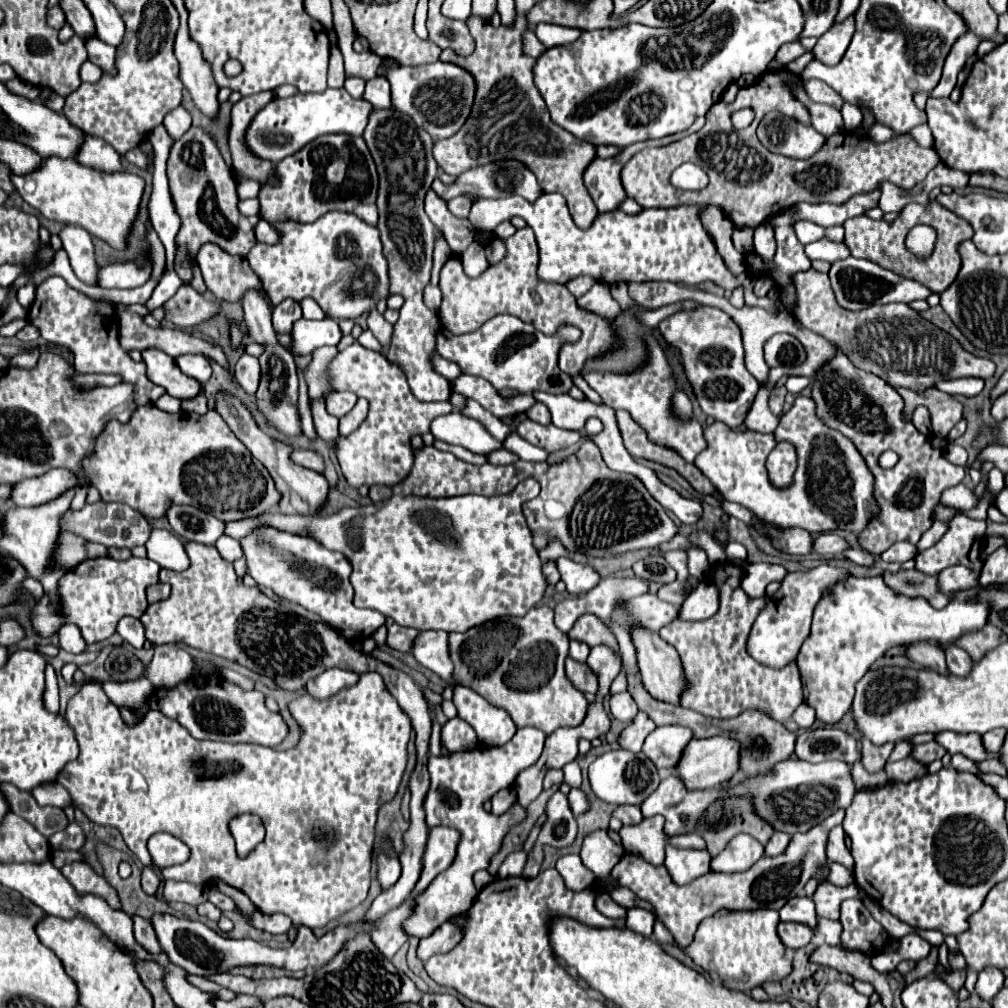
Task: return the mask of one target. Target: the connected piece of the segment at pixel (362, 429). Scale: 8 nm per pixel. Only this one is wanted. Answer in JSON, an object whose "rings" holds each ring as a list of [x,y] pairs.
{"rings":[[[358,342],[338,352],[336,360],[328,364],[328,372],[332,372],[332,388],[336,388],[336,392],[350,390],[370,402],[364,422],[346,438],[340,436],[334,444],[344,478],[354,488],[360,488],[362,484],[398,484],[410,474],[414,462],[410,436],[426,434],[436,416],[452,412],[452,404],[416,400],[408,388],[404,372],[396,364],[388,362],[386,356],[366,350]]]}

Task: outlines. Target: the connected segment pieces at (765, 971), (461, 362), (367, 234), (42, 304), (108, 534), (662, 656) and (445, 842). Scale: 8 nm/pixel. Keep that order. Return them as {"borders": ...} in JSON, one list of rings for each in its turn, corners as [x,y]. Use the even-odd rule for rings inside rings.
{"borders":[[[[764,908],[764,910],[744,910],[744,912],[728,912],[728,910],[724,912],[724,910],[722,910],[722,912],[718,912],[716,916],[702,920],[702,922],[700,922],[700,926],[698,926],[698,930],[696,930],[696,936],[694,936],[692,944],[684,948],[677,944],[668,929],[660,921],[658,921],[658,918],[656,918],[651,938],[660,944],[673,944],[680,947],[686,956],[690,956],[690,958],[694,960],[694,964],[696,964],[696,966],[700,966],[704,972],[708,972],[708,974],[710,974],[710,978],[712,978],[714,982],[718,982],[718,984],[722,984],[722,986],[726,986],[726,988],[730,988],[730,990],[740,990],[740,992],[746,992],[746,994],[748,994],[752,988],[762,986],[764,982],[778,982],[778,980],[784,980],[784,978],[792,972],[792,962],[786,958],[786,946],[780,942],[778,934],[776,934],[776,926],[778,926],[778,922],[780,922],[780,918],[778,918],[778,912],[776,912],[776,910],[766,910],[766,908]]],[[[500,314],[470,334],[454,336],[446,330],[440,330],[436,334],[436,352],[456,362],[462,374],[480,376],[496,390],[516,388],[524,394],[532,394],[534,390],[566,394],[572,388],[572,378],[558,368],[558,350],[564,342],[574,342],[578,338],[580,332],[574,326],[564,326],[556,336],[546,336],[532,328],[532,324],[526,324],[508,314]]],[[[326,212],[310,224],[280,222],[272,226],[276,226],[276,232],[280,232],[280,242],[274,246],[256,244],[246,258],[252,270],[262,278],[264,288],[268,290],[274,304],[288,296],[294,296],[296,302],[310,296],[330,318],[358,318],[378,300],[388,296],[388,262],[384,260],[380,232],[376,226],[366,224],[356,214],[344,212]]],[[[50,276],[36,286],[36,298],[28,310],[28,322],[40,330],[44,340],[74,352],[74,364],[80,374],[120,374],[126,382],[134,384],[138,404],[154,404],[164,394],[164,388],[152,384],[146,376],[146,366],[134,362],[120,348],[116,316],[116,304],[92,300],[86,294],[72,290],[60,276]]],[[[96,502],[96,504],[86,504],[78,512],[66,512],[60,520],[62,528],[68,528],[76,532],[78,536],[104,544],[106,548],[110,546],[120,546],[120,548],[134,548],[134,546],[144,546],[146,540],[150,538],[150,522],[136,510],[132,510],[126,504],[110,504],[110,502]]],[[[632,626],[630,628],[630,636],[632,636],[632,644],[636,648],[636,658],[638,658],[638,668],[640,668],[640,676],[644,682],[644,688],[658,700],[670,702],[670,704],[678,704],[680,702],[680,694],[684,684],[684,670],[680,666],[680,658],[676,654],[676,650],[664,642],[658,632],[652,632],[648,628],[640,628],[640,626]]],[[[434,826],[430,830],[430,838],[428,838],[428,846],[426,846],[426,854],[424,854],[424,870],[422,876],[416,884],[416,888],[412,890],[410,898],[414,898],[416,894],[424,892],[424,888],[440,874],[444,872],[456,856],[456,848],[460,842],[460,832],[456,828],[448,828],[448,826]]]]}

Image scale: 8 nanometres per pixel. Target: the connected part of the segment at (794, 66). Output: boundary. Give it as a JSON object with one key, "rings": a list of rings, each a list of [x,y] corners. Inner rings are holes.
{"rings":[[[808,52],[808,54],[804,54],[804,56],[800,56],[800,58],[792,60],[792,62],[788,62],[788,64],[786,64],[786,70],[792,72],[792,74],[796,74],[796,76],[800,76],[802,70],[806,68],[806,64],[808,64],[812,58],[814,58],[814,54]]]}

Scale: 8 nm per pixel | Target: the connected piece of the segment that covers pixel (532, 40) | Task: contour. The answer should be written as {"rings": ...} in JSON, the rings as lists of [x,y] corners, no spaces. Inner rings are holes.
{"rings":[[[528,28],[528,32],[522,36],[522,40],[524,40],[524,54],[528,54],[532,58],[538,58],[546,50],[542,46],[542,42],[536,38],[536,34],[534,34],[532,28]]]}

